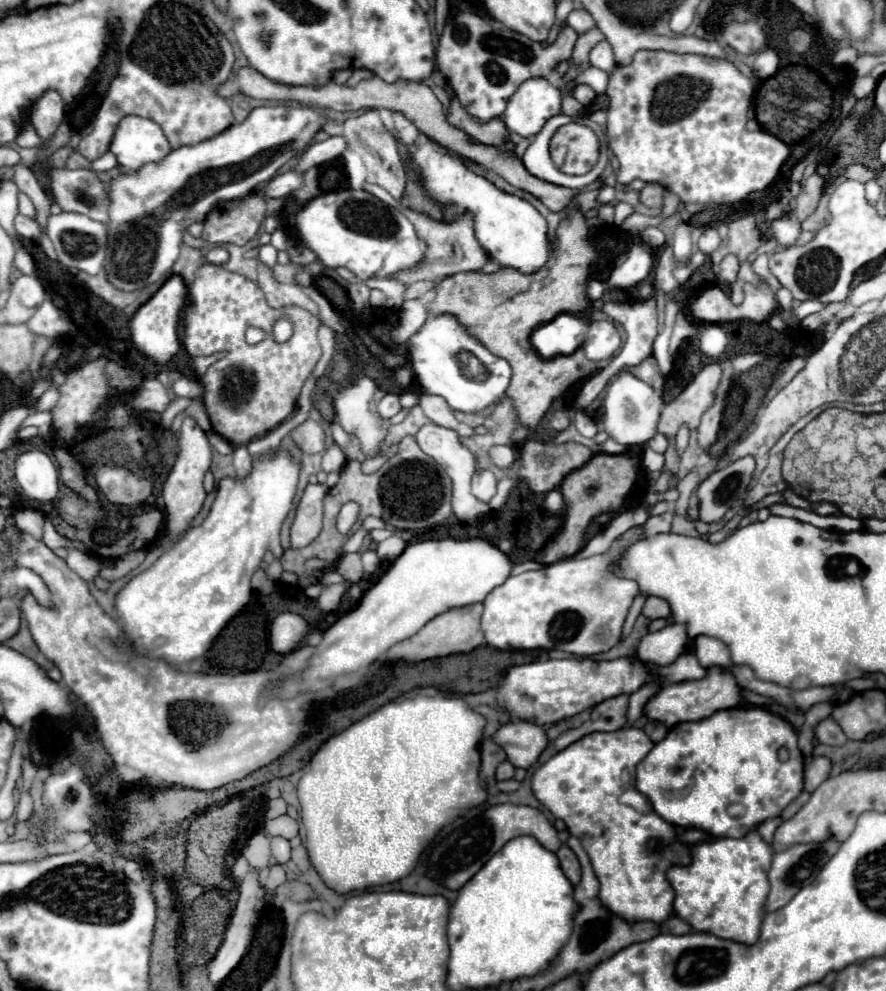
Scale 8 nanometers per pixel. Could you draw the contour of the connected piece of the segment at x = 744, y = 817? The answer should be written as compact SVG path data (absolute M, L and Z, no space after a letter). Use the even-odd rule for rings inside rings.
M746 706L746 708L730 708L730 710L720 710L716 714L712 714L710 718L704 718L704 720L698 720L698 722L682 722L674 728L670 728L668 736L658 742L652 752L636 766L636 788L642 790L644 796L648 796L648 800L652 802L652 808L656 812L658 808L658 816L662 816L666 822L674 824L674 826L682 826L682 828L698 828L698 830L704 830L712 836L730 836L730 838L740 838L744 836L746 832L750 832L752 826L772 818L772 816L780 816L780 812L802 792L802 772L804 772L804 764L802 764L802 754L798 750L798 744L796 744L796 730L780 716L764 710L764 708L758 708L758 706ZM784 748L788 750L788 760L782 762L778 758L778 750Z

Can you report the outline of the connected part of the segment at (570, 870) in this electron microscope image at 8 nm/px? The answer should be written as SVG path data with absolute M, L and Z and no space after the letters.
M564 844L558 852L558 860L560 860L560 866L566 874L566 878L570 880L572 886L576 886L580 882L580 864L578 864L578 858L574 856L574 852Z

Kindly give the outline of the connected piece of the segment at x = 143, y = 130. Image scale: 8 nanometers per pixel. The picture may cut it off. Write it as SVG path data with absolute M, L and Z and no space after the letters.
M126 116L116 128L110 152L122 168L136 172L148 162L162 162L170 154L170 144L156 122Z

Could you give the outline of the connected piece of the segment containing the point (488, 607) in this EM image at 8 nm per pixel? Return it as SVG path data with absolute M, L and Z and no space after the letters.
M634 526L630 528L628 532L624 532L622 536L618 536L614 540L614 544L610 546L608 552L604 554L596 554L596 556L590 556L590 558L564 558L560 562L554 562L542 570L532 570L532 572L524 572L524 574L518 574L518 576L510 576L504 584L500 584L498 588L494 588L486 600L484 600L484 614L482 614L482 630L484 630L484 636L486 636L486 642L496 648L496 650L536 650L536 648L558 648L558 650L566 650L566 652L572 652L572 654L578 654L578 656L592 656L592 654L598 654L598 652L606 652L610 650L612 646L618 644L620 636L622 636L622 626L624 626L624 620L628 616L628 610L632 606L632 600L634 600L634 594L638 594L638 584L634 580L626 580L626 578L618 578L612 574L612 566L616 564L616 554L622 554L628 550L628 546L632 546L634 542L638 542L638 538L644 538L644 528L642 526Z

